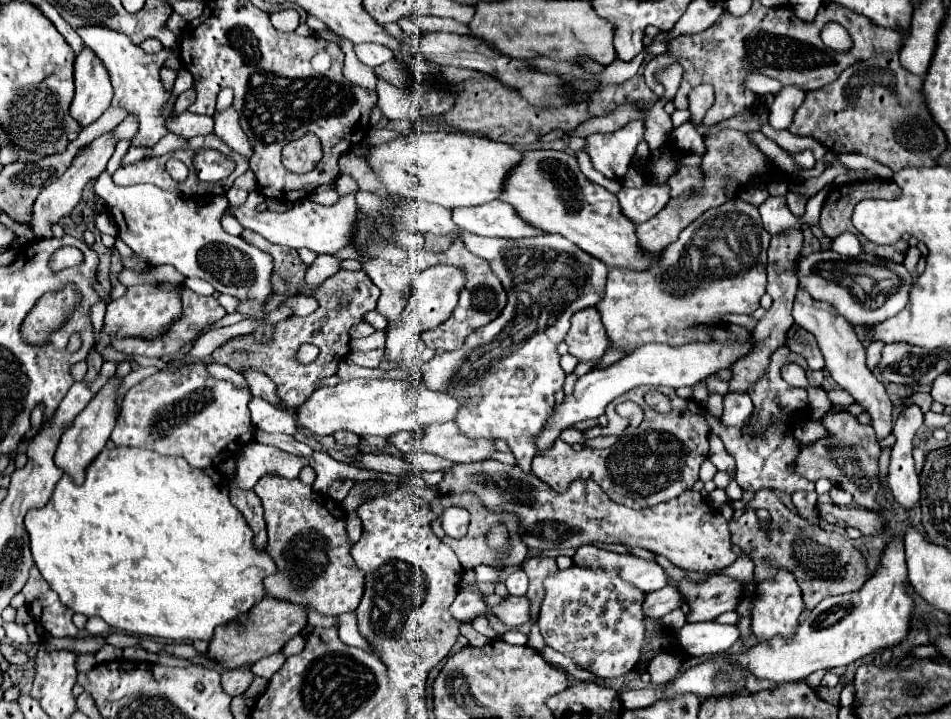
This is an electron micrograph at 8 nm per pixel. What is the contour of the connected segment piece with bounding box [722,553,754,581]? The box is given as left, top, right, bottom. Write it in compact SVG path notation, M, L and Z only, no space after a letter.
M740 553L738 561L722 571L722 575L730 575L730 577L736 577L740 581L750 581L752 573L754 573L754 563L750 561L750 557L746 557L746 553Z

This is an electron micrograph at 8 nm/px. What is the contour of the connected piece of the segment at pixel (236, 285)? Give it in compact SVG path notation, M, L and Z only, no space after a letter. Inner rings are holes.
M102 171L94 181L94 191L100 195L110 215L118 225L118 237L140 257L152 265L172 265L186 277L200 277L218 293L240 299L236 307L246 319L262 319L266 315L264 303L272 295L274 261L258 247L246 243L242 237L224 233L220 217L226 211L226 197L214 197L214 203L198 205L192 199L180 197L172 191L158 189L156 185L114 185L108 171Z

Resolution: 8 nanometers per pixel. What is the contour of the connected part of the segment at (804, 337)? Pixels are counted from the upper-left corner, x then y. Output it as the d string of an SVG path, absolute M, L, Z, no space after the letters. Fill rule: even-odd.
M792 325L790 331L788 331L786 345L794 353L802 355L808 361L808 367L810 369L824 369L824 361L820 361L820 349L816 345L816 339L806 329L802 329L798 325Z

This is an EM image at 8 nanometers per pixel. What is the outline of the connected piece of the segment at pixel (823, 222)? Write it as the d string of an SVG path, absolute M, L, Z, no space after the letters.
M870 179L870 181L852 181L842 185L832 185L820 215L820 229L836 239L838 235L850 231L860 237L860 233L852 225L852 211L856 203L868 197L884 197L896 199L900 195L898 185L892 179Z

